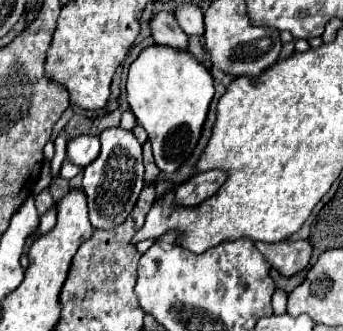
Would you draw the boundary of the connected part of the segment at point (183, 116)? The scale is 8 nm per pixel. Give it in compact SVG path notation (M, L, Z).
M149 45L129 65L125 89L129 109L153 145L155 165L161 171L173 173L197 145L209 103L215 95L213 75L189 51Z

